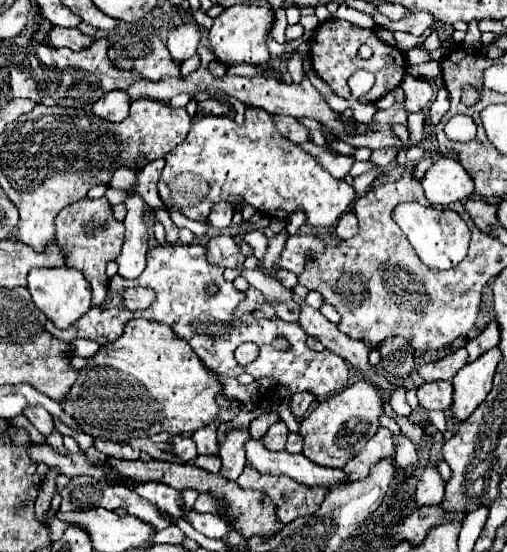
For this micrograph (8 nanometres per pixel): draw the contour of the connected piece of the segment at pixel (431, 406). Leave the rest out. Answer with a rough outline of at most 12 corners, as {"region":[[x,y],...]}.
{"region":[[426,382],[418,402],[426,410],[452,408],[452,382]]}

